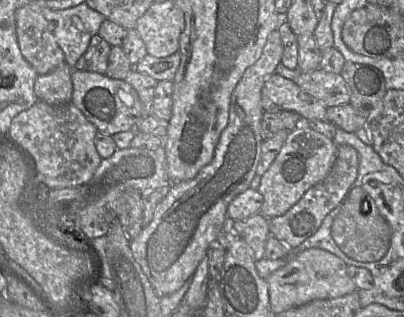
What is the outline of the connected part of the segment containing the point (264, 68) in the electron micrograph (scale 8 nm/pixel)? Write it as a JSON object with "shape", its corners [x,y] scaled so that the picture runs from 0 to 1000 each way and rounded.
{"shape":[[[678,95],[663,114],[644,183],[606,221],[572,297],[564,391],[545,423],[525,508],[478,565],[426,577],[389,650],[376,697],[337,751],[322,757],[329,811],[349,839],[394,940],[431,924],[468,877],[475,877],[488,839],[535,770],[542,735],[554,722],[564,647],[587,615],[619,593],[621,571],[634,552],[653,445],[646,429],[646,375],[653,356],[646,287],[663,240],[681,230],[686,205],[696,199],[698,174],[700,142],[693,107]]]}

